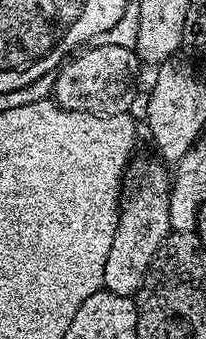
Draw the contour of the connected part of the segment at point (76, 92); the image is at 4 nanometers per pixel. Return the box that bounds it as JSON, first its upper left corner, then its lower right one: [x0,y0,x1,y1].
[55,43,142,117]

